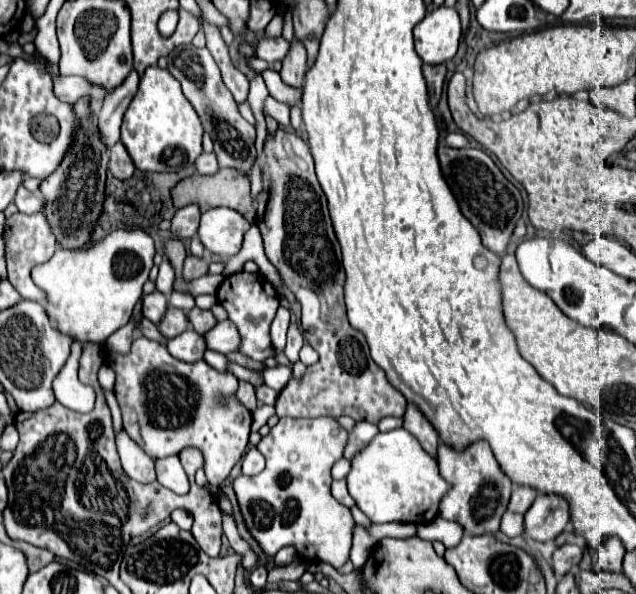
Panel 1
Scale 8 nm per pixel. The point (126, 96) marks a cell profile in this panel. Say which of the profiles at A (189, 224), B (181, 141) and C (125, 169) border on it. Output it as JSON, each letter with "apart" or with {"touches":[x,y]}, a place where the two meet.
{"A":"apart","B":{"touches":[127,108]},"C":{"touches":[113,144]}}

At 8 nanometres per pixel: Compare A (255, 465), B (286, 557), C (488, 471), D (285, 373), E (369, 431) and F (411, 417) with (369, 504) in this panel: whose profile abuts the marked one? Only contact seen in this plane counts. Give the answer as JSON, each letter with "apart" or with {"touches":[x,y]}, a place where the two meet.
{"A":"apart","B":"apart","C":{"touches":[444,480]},"D":"apart","E":{"touches":[364,447]},"F":{"touches":[419,442]}}

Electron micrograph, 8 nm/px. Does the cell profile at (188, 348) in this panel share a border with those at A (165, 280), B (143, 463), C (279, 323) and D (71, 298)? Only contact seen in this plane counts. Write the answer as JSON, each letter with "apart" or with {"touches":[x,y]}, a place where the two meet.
{"A":"apart","B":"apart","C":"apart","D":"apart"}

